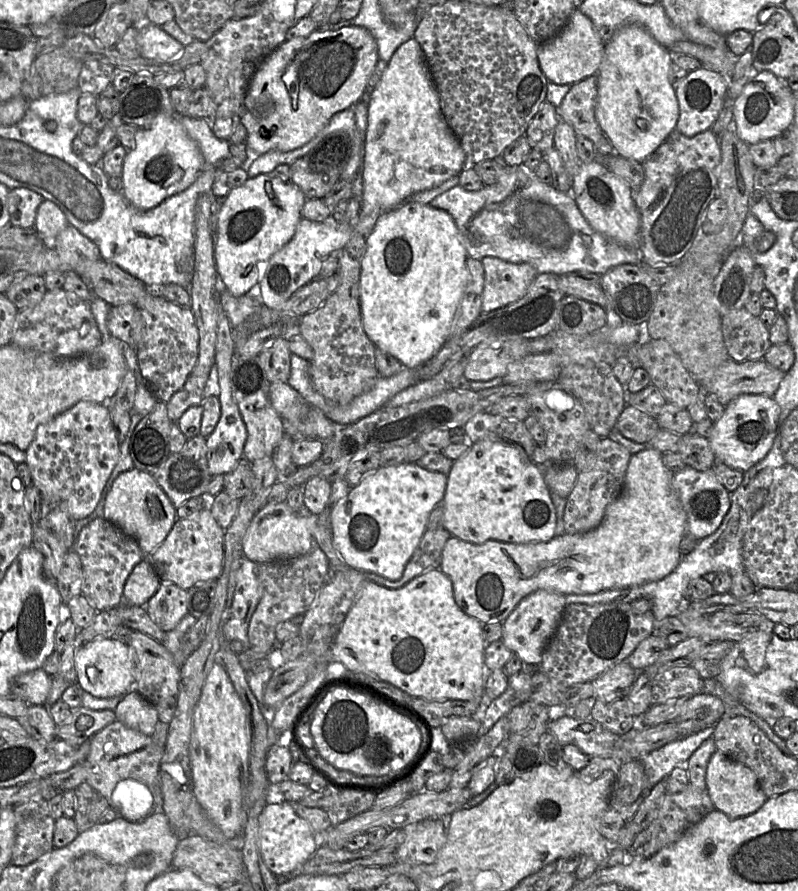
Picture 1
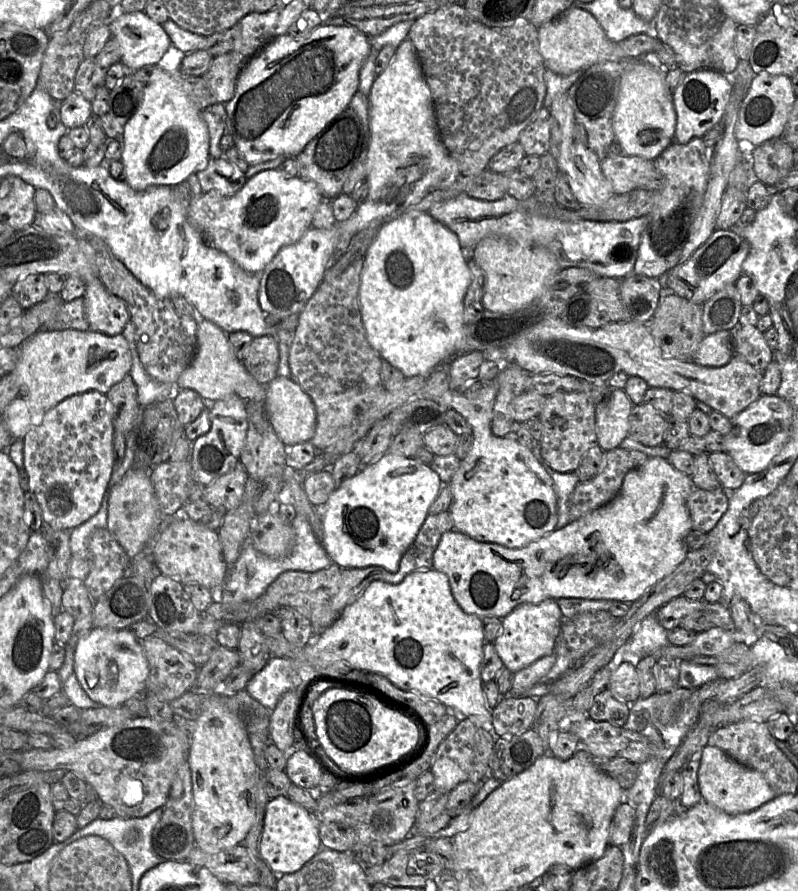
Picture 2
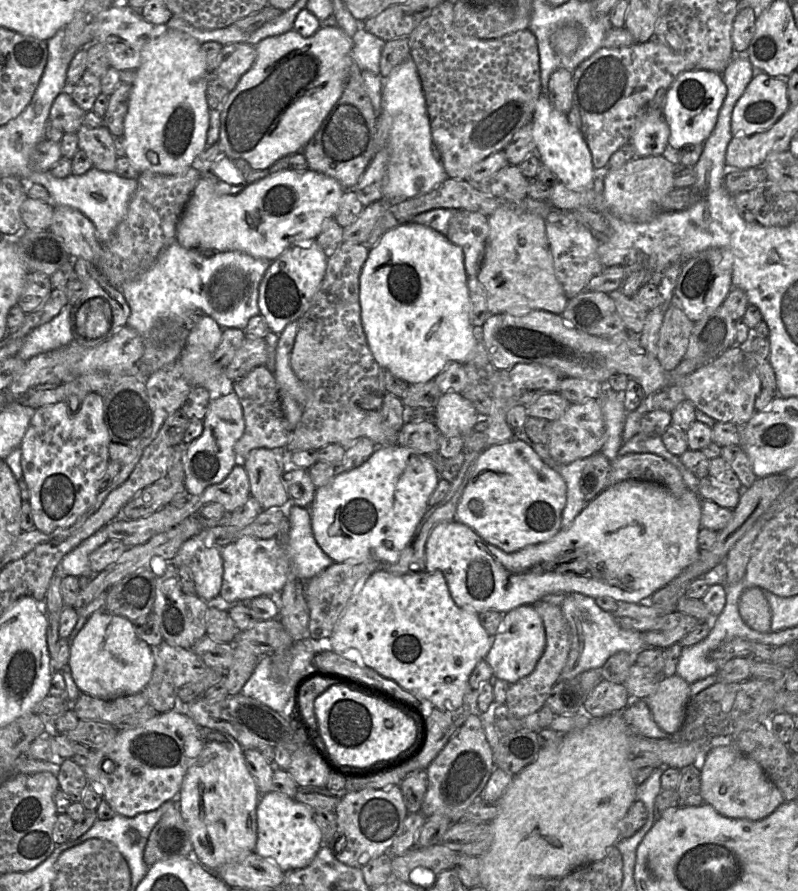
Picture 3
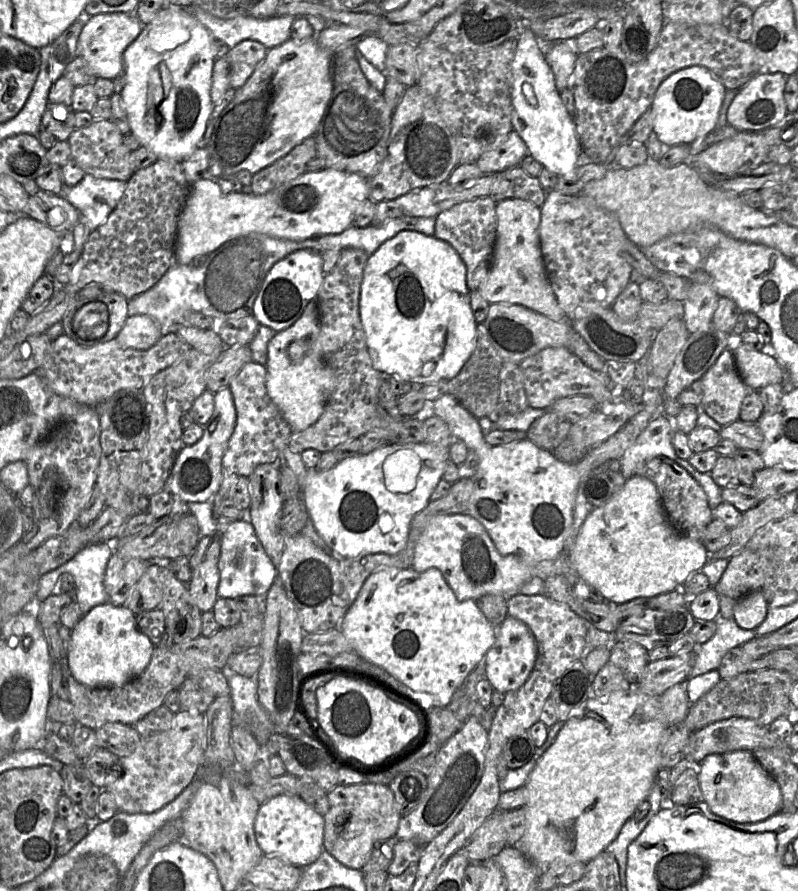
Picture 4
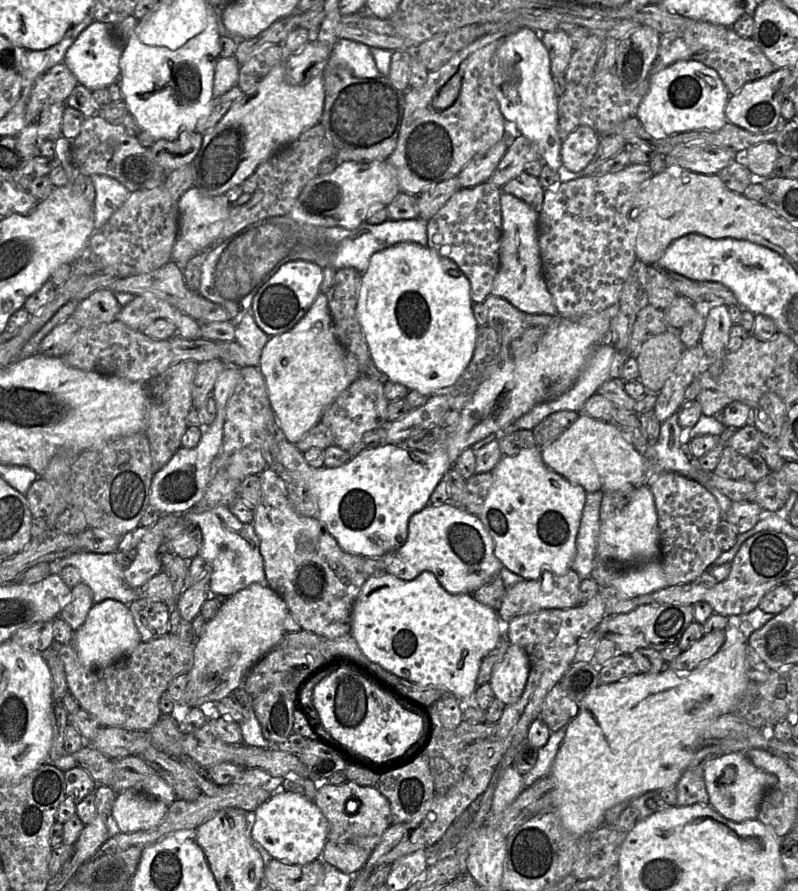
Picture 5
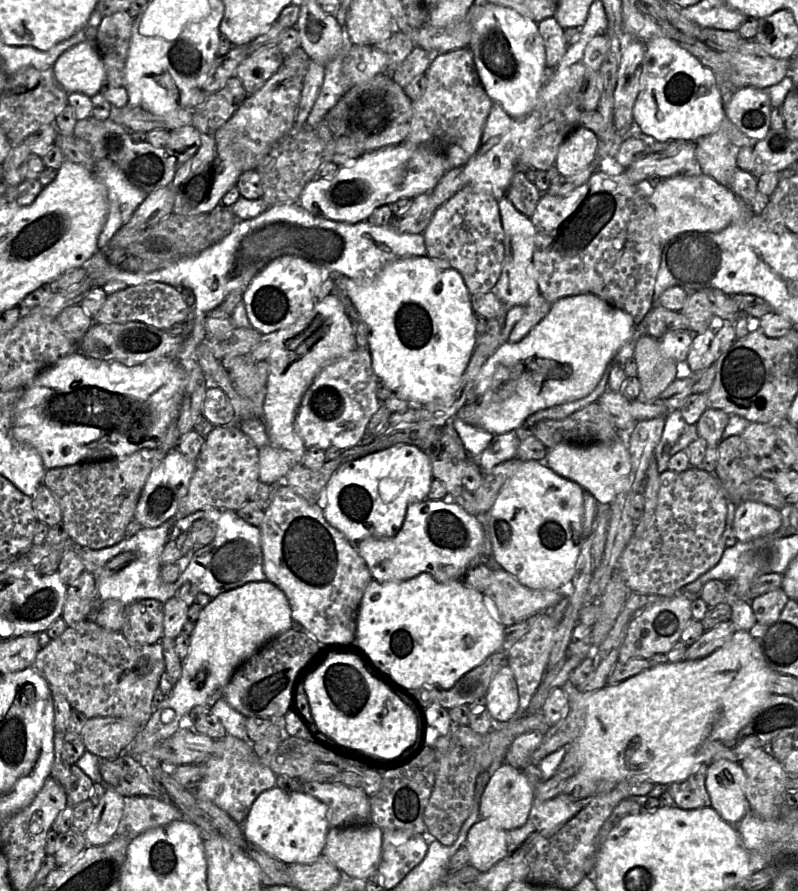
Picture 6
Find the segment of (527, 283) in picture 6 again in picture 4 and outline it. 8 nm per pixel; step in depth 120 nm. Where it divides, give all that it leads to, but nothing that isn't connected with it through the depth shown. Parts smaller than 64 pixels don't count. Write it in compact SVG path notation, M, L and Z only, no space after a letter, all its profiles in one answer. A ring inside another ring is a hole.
M510 198L497 203L497 238L493 263L478 289L490 303L521 305L553 321L565 320L544 266L540 248L541 210L532 202Z

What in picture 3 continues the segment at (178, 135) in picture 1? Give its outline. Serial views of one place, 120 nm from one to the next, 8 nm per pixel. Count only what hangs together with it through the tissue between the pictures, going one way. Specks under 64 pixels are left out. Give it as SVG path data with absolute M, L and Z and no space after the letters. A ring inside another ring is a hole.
M162 28L162 32L157 37L149 40L141 50L141 64L136 70L137 76L132 84L130 93L128 111L124 119L124 143L126 157L130 160L138 173L146 171L163 175L177 175L185 172L192 164L196 157L207 148L207 134L210 125L210 107L207 100L207 85L209 80L209 71L207 68L205 53L200 44L192 36L173 29Z

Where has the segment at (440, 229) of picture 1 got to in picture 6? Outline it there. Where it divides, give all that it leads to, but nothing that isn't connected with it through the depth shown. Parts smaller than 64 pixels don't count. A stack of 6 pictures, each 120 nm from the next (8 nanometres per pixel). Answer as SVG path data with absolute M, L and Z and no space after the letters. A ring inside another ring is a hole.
M428 256L408 257L388 263L374 277L365 280L353 280L348 277L338 278L336 290L342 290L351 300L359 318L366 326L366 335L372 368L379 381L384 383L392 393L411 405L422 405L450 398L457 390L476 346L475 321L471 304L471 295L461 274L447 260L434 259Z

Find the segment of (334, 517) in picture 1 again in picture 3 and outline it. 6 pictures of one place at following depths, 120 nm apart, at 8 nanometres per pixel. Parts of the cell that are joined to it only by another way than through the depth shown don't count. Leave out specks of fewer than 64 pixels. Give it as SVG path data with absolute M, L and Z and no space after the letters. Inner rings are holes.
M398 444L380 445L361 466L337 473L327 485L316 489L309 511L318 545L334 563L378 561L382 564L395 564L428 512L429 497L439 479L428 455Z

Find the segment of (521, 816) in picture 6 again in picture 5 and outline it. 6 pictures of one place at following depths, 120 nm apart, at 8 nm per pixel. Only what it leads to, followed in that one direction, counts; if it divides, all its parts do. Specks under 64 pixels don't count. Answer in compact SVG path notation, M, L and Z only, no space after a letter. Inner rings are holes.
M507 767L494 789L491 813L500 814L507 809L525 789L523 775L513 767Z

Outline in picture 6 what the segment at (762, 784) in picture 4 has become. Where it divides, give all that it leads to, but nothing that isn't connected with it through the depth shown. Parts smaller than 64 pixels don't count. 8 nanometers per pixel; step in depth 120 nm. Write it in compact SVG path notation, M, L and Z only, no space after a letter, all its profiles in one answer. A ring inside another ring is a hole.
M719 759L707 769L706 790L711 807L722 819L737 824L750 810L745 796L746 775L740 763Z

